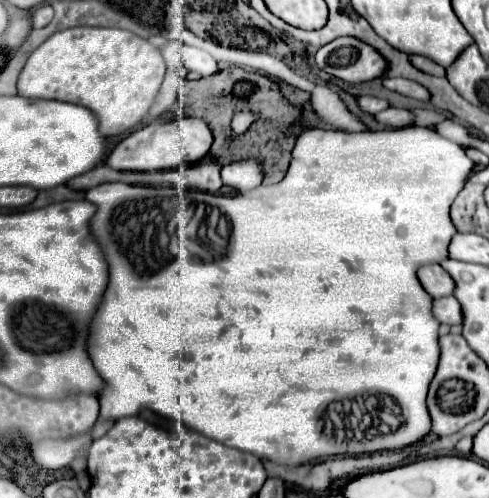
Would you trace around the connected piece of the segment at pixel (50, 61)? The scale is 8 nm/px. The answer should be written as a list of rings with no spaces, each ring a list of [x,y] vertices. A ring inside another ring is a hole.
[[[70,27],[56,31],[28,57],[18,77],[18,95],[30,99],[54,99],[90,109],[98,117],[104,137],[122,135],[136,127],[166,75],[160,51],[146,39],[114,27]]]

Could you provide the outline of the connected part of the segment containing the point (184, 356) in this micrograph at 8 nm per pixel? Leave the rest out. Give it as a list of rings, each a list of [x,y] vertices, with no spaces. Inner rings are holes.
[[[402,127],[362,133],[306,129],[296,139],[292,163],[288,167],[286,177],[280,183],[260,185],[248,193],[240,193],[234,197],[212,195],[202,191],[198,193],[196,189],[180,193],[172,187],[148,187],[126,183],[104,183],[86,191],[86,199],[98,207],[94,217],[90,219],[90,231],[98,239],[100,247],[104,247],[110,273],[108,287],[90,321],[86,349],[94,369],[104,381],[104,391],[100,395],[100,417],[116,421],[128,415],[138,415],[142,409],[150,409],[162,417],[178,419],[186,427],[210,439],[218,439],[228,447],[238,447],[242,451],[258,455],[260,459],[266,457],[276,463],[310,463],[314,459],[324,459],[326,455],[362,455],[366,451],[406,447],[422,439],[430,431],[426,393],[438,365],[440,349],[438,321],[430,317],[432,297],[426,295],[426,291],[422,291],[422,285],[418,283],[414,271],[420,265],[440,263],[448,257],[448,245],[452,235],[456,233],[456,227],[452,225],[452,219],[448,215],[450,205],[456,199],[458,191],[462,191],[462,187],[466,185],[472,167],[472,159],[464,153],[460,145],[440,137],[434,129],[428,127]],[[190,221],[198,221],[194,223],[194,235],[188,233],[188,229],[192,229]],[[396,407],[400,409],[400,423],[390,423],[390,427],[384,427],[384,413],[378,413],[378,409],[388,411],[386,415],[394,415]],[[360,413],[362,419],[358,417],[358,421],[352,423],[352,415]]]

